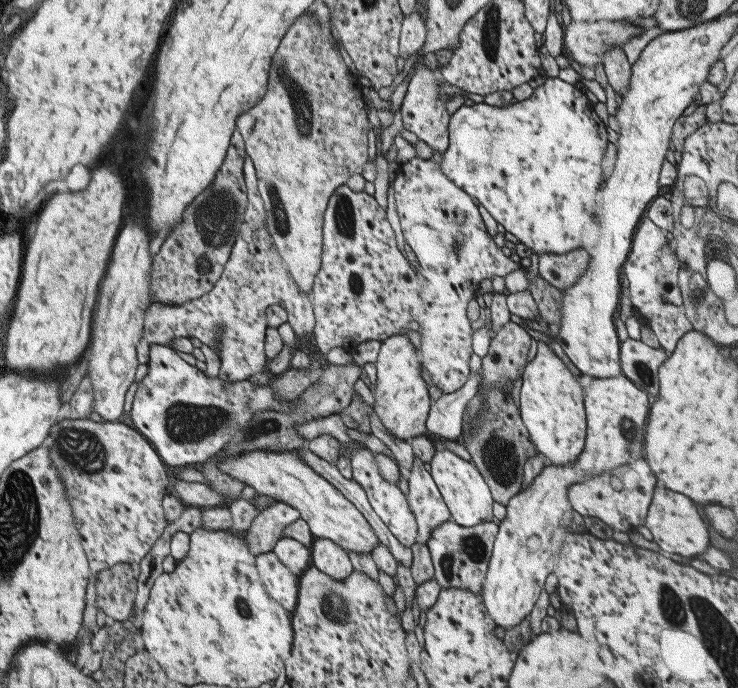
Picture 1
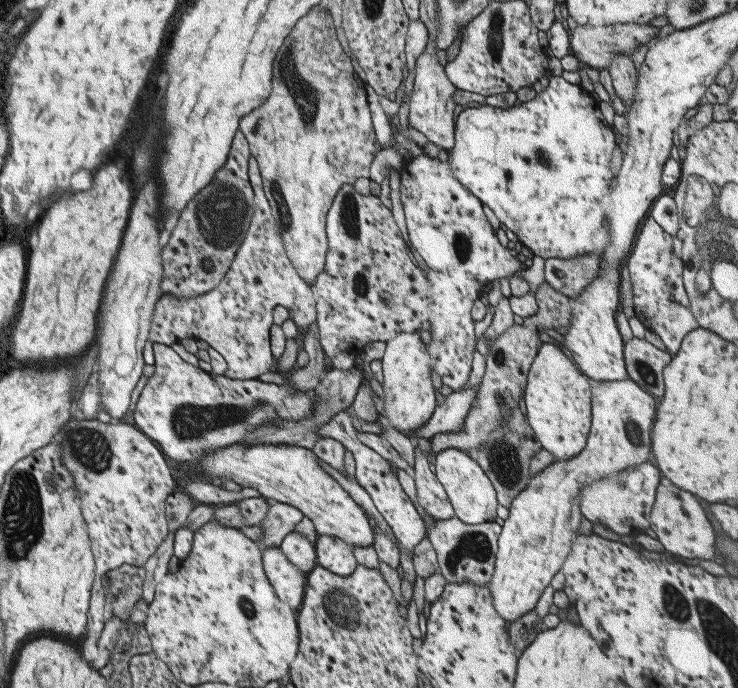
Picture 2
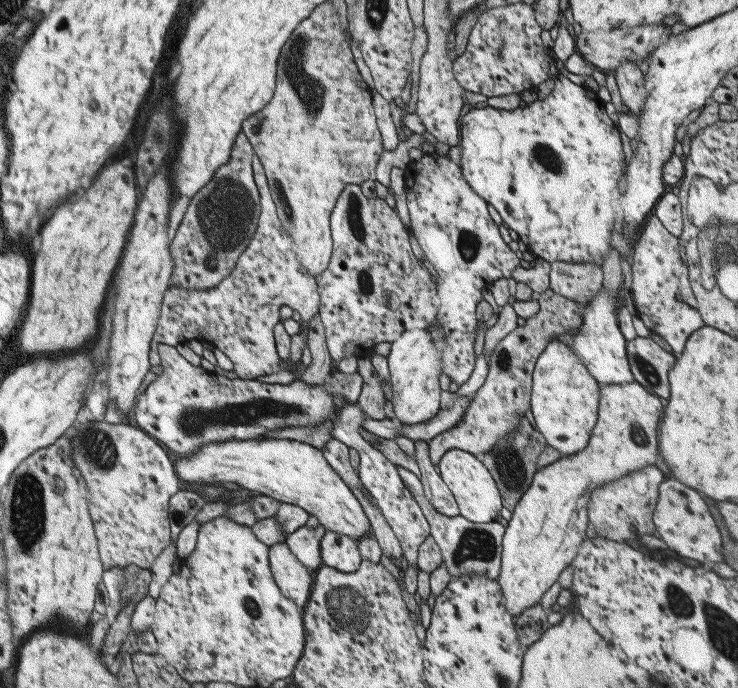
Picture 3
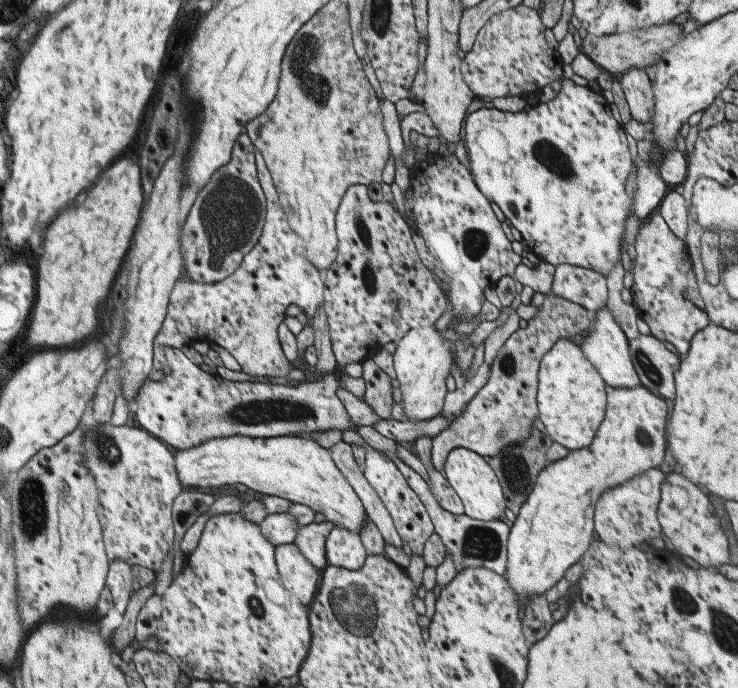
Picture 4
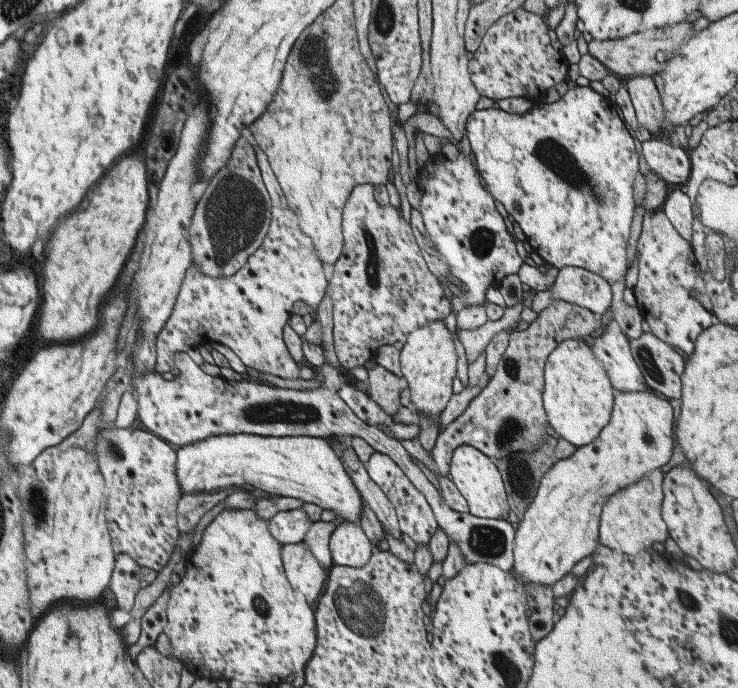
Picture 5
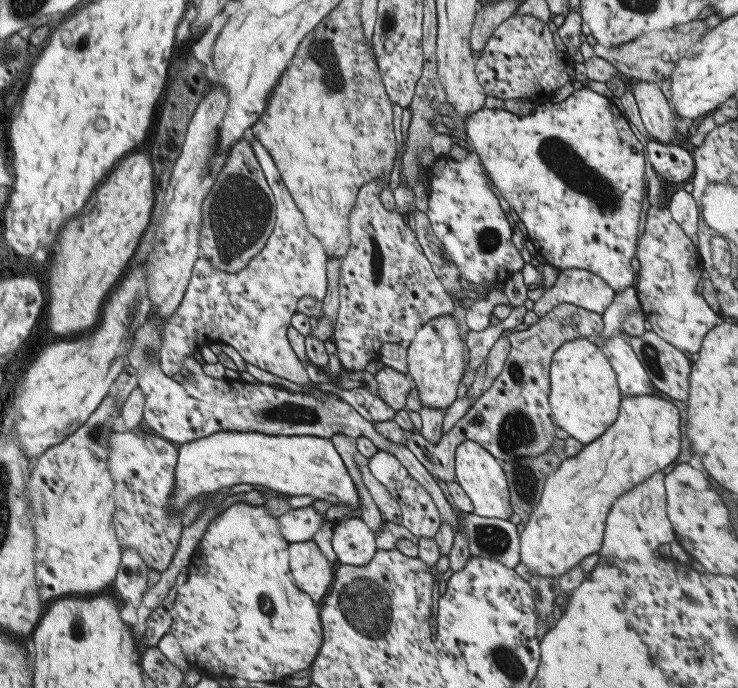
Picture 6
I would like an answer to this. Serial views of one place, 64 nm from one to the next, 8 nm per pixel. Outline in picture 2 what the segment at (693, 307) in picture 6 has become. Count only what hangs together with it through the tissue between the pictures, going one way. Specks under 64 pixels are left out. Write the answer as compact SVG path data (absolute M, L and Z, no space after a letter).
M645 216L635 240L633 240L633 248L629 252L629 260L627 260L627 272L629 272L629 282L631 282L631 294L633 294L633 310L637 316L641 316L639 320L643 322L645 328L649 328L651 332L655 332L661 342L665 344L665 352L671 354L671 358L675 356L675 352L679 350L681 340L685 338L687 332L697 330L697 322L695 318L691 318L691 312L673 302L669 298L669 292L673 290L671 284L667 284L665 280L665 272L669 270L669 256L671 256L671 236L665 234L655 222L653 218Z

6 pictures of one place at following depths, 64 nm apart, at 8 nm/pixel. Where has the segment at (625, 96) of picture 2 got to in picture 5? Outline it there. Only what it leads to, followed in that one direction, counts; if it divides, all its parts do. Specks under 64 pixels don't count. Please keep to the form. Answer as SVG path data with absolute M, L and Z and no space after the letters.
M645 74L625 76L623 86L629 94L639 126L647 128L649 134L657 138L657 134L661 132L661 124L663 124L663 108L661 108L659 92L655 90L651 76L645 76Z

